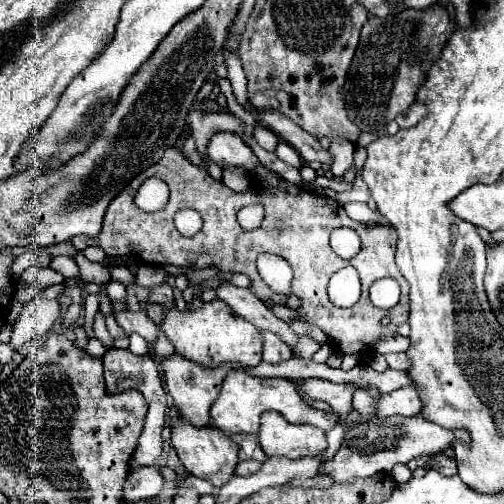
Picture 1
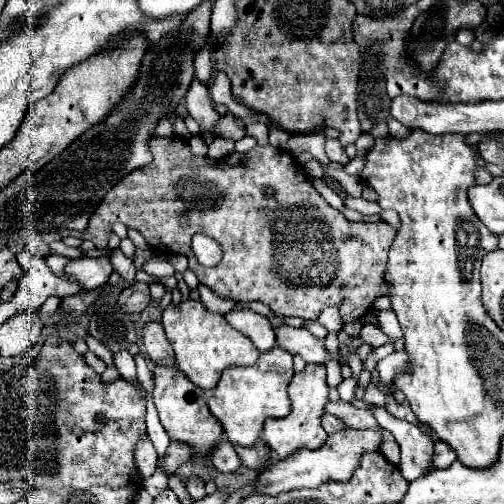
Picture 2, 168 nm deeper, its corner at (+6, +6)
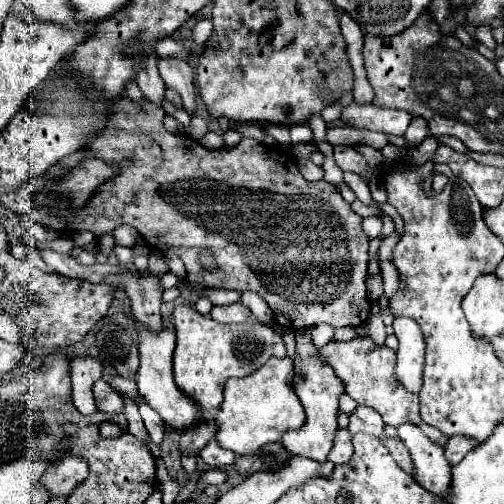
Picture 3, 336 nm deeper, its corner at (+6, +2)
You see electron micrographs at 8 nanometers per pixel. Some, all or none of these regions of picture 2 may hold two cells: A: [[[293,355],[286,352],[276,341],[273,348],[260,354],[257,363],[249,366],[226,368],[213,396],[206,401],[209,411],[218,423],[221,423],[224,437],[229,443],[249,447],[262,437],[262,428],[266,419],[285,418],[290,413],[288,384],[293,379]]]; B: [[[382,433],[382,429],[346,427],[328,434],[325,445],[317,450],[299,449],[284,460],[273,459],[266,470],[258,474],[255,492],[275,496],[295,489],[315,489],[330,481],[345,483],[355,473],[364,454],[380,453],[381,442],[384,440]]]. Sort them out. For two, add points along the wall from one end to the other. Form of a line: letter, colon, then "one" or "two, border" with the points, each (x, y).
A: one
B: one

